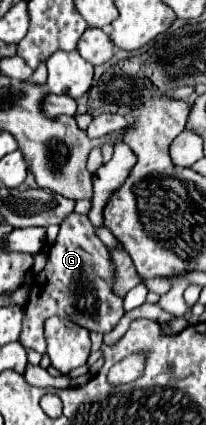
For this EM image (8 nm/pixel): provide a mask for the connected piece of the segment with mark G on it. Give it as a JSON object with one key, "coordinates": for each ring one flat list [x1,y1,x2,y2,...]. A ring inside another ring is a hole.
{"coordinates":[[73,212,69,220,61,224,59,236,55,244,49,248,49,256,43,272,35,276,35,282,31,286,25,304,23,330,19,334,19,342,25,348,45,354,43,322,49,316,69,318,79,326,87,328,89,332,99,332,99,334,111,332,121,320,121,316,125,314,121,298,115,298,113,308,109,308,109,300,113,298,111,284,113,284,113,270,111,270,107,246,97,238,89,218]]}

